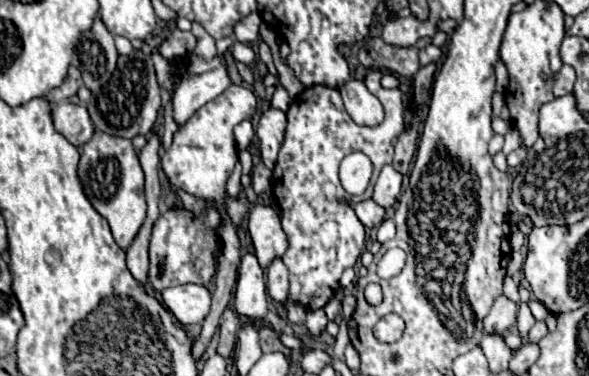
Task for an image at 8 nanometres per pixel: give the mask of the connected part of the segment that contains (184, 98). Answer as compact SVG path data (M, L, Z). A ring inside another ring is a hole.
M190 55L188 71L172 93L176 123L184 125L184 121L188 121L188 117L196 113L196 109L216 99L228 87L230 87L230 77L222 55L216 55L210 61Z

